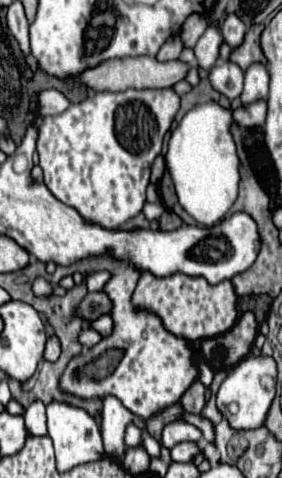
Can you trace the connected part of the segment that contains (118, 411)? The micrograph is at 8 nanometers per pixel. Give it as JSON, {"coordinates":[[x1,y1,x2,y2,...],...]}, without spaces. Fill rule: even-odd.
{"coordinates":[[106,397,100,427,102,427,104,449,106,449,108,457,118,459,124,455,124,433,130,423,134,423,140,429,146,427,146,421,140,419,138,415,134,415,132,411,128,411,118,399]]}

